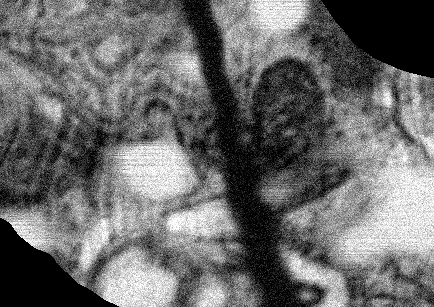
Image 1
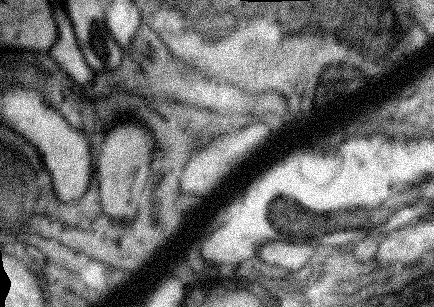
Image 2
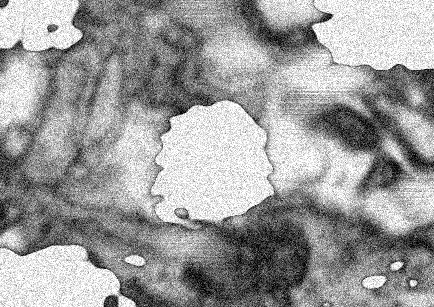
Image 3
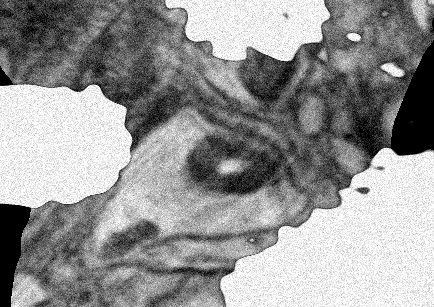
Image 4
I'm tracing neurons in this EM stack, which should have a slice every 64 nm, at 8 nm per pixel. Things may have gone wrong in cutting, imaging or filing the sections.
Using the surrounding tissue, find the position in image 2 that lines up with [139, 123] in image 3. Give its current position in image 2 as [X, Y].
[194, 192]

